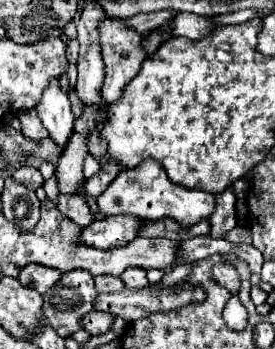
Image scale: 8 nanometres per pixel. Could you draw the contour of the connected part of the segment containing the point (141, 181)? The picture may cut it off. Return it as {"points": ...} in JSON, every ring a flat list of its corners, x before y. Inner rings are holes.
{"points":[[142,162,140,166,132,170,122,170,112,184,102,192,98,198,98,210,104,214,132,214,138,218,148,218,148,220,160,220,170,216,176,220,180,226,190,228,198,224,200,220,208,218,216,208,216,196,196,190,196,188,184,188,166,176,164,168,158,162]]}

